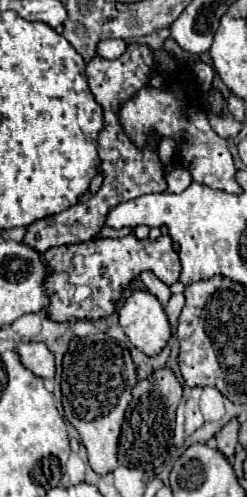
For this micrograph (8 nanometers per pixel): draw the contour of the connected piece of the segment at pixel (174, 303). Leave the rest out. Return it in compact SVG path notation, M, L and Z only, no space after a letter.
M175 293L175 295L171 295L171 299L169 299L167 307L165 307L167 317L169 317L169 323L171 323L173 329L175 329L175 325L177 325L177 317L179 317L179 313L181 313L181 309L183 309L183 303L185 303L183 293Z

